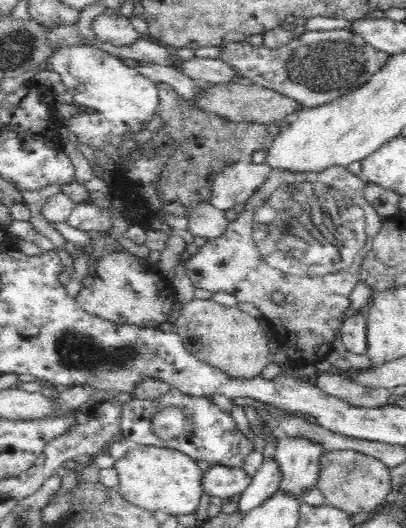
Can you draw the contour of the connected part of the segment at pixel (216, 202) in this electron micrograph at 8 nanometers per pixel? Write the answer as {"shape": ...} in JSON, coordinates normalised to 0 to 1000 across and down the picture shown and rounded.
{"shape":[[[613,303],[586,305],[569,318],[552,318],[532,337],[520,367],[520,386],[539,400],[603,388],[621,367],[660,339],[660,314]]]}

